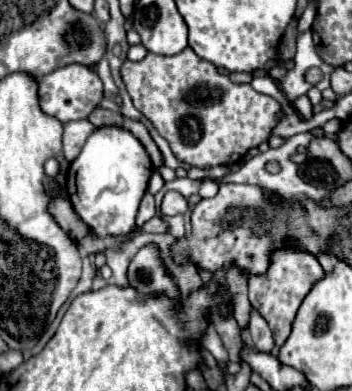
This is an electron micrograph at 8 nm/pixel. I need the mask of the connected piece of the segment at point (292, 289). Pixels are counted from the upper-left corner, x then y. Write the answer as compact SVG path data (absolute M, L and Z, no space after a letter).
M288 244L288 246L282 246L280 250L274 250L270 254L270 266L264 274L248 274L250 304L268 322L268 326L274 334L274 340L276 340L276 348L280 348L286 342L286 338L290 336L290 328L292 328L294 316L298 312L298 306L302 304L304 296L310 292L312 284L322 276L324 276L324 270L322 270L320 262L316 260L316 256L296 244Z

